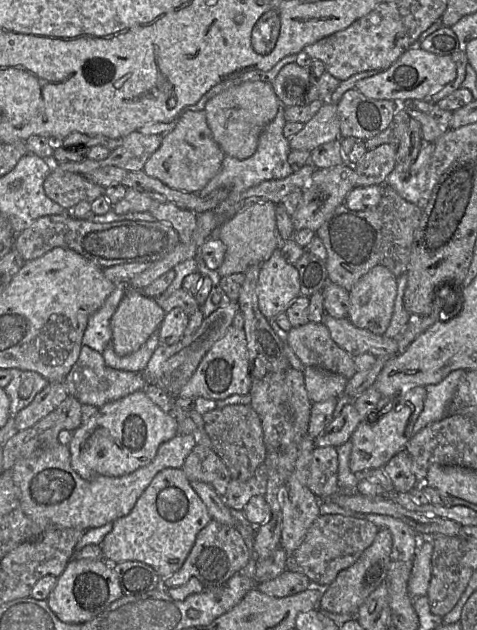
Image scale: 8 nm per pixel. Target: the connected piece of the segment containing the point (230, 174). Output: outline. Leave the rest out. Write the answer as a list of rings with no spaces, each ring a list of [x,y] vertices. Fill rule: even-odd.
[[[279,106],[273,120],[264,127],[252,156],[246,159],[237,159],[225,154],[220,171],[202,190],[197,192],[200,197],[205,197],[218,188],[229,189],[228,198],[212,211],[226,216],[228,219],[241,210],[241,201],[237,202],[241,193],[263,181],[283,179],[294,172],[288,163],[288,156],[291,151],[289,140],[283,134],[283,127],[286,122],[283,112],[285,107]]]

